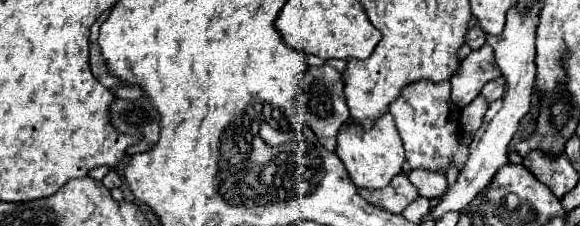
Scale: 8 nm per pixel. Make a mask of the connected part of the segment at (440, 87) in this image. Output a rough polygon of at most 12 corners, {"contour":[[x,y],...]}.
{"contour":[[417,82],[389,106],[411,168],[461,172],[461,108],[449,82]]}

